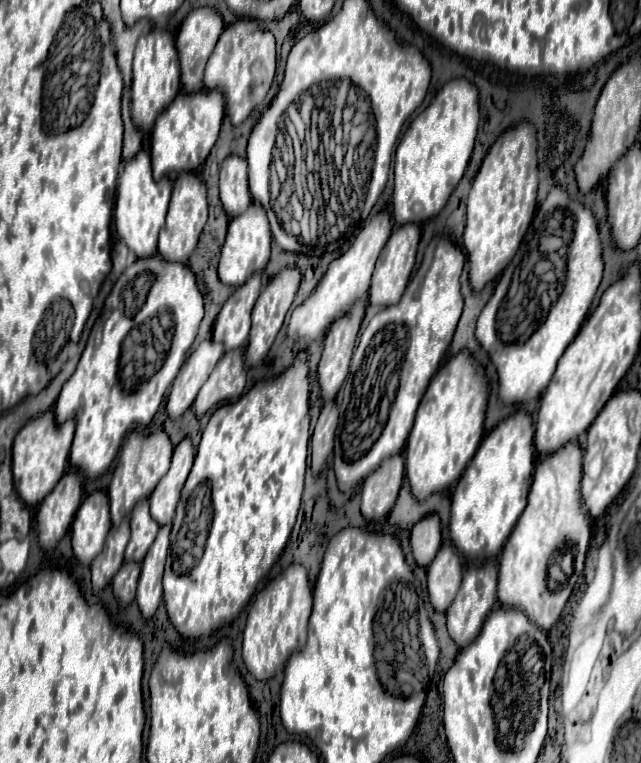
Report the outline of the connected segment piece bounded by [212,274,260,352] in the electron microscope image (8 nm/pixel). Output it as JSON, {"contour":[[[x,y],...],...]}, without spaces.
{"contour":[[[254,274],[244,286],[236,288],[236,292],[220,310],[212,330],[212,338],[214,342],[222,342],[226,352],[246,346],[252,308],[256,304],[258,294],[260,294],[260,276]]]}

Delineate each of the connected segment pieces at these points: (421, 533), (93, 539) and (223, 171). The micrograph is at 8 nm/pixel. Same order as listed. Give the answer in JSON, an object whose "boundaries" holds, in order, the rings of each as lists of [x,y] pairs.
{"boundaries":[[[[436,514],[422,518],[414,528],[410,536],[414,562],[422,568],[428,568],[434,560],[436,552],[442,546],[442,534],[440,534],[440,520]]],[[[104,492],[90,494],[78,508],[72,524],[72,548],[80,564],[90,566],[104,550],[110,526],[108,496]]],[[[238,156],[226,158],[220,166],[220,200],[230,218],[240,216],[240,212],[246,212],[254,202],[248,190],[246,170],[246,160]]]]}

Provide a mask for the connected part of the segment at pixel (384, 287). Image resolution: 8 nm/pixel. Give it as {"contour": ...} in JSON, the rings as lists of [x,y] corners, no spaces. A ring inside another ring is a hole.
{"contour":[[[404,224],[392,232],[388,244],[384,246],[384,250],[378,258],[376,270],[374,270],[372,288],[370,288],[370,304],[372,306],[390,306],[390,304],[400,302],[400,296],[404,294],[404,288],[414,270],[418,242],[420,242],[420,226],[418,224]]]}

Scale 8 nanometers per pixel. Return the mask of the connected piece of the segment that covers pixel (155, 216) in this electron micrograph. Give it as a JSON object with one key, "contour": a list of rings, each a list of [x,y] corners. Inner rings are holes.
{"contour":[[[146,150],[138,152],[136,158],[124,164],[120,172],[118,182],[118,194],[116,194],[116,210],[114,210],[114,226],[122,242],[126,242],[128,250],[136,258],[148,258],[156,254],[158,244],[158,232],[160,226],[166,220],[168,202],[172,194],[172,180],[166,176],[164,180],[154,180],[152,176],[152,164],[150,154]]]}

